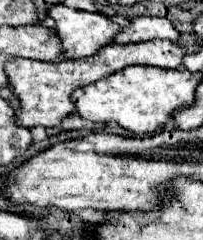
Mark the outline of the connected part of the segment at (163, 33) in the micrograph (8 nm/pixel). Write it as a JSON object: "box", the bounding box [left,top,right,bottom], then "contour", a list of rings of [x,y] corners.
{"box":[115,16,181,44],"contour":[[[139,16],[131,20],[131,26],[125,26],[115,42],[119,44],[135,44],[135,42],[149,42],[149,40],[169,40],[179,42],[181,34],[175,30],[175,26],[167,18],[151,18],[151,16]]]}

